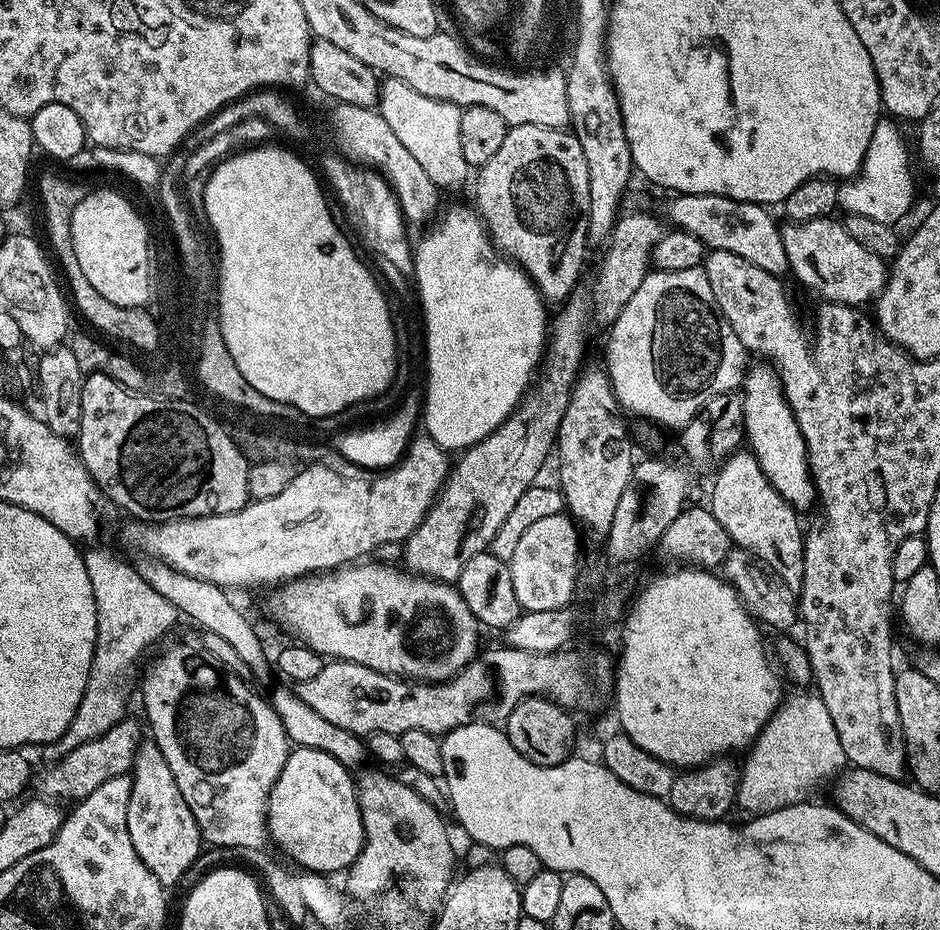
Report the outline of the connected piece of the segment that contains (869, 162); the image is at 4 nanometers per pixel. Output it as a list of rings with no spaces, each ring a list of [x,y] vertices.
[[[881,118],[874,126],[874,134],[870,134],[870,146],[866,146],[859,172],[845,179],[838,187],[836,203],[841,209],[854,210],[866,218],[889,222],[897,222],[911,210],[912,168],[908,165],[908,148],[904,145],[904,136],[895,126],[888,118]]]

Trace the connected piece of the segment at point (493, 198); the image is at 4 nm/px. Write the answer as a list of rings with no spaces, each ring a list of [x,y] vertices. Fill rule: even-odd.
[[[514,124],[509,127],[502,146],[490,162],[475,173],[476,201],[474,207],[488,229],[493,244],[509,260],[520,265],[545,301],[563,302],[581,283],[584,248],[588,242],[590,214],[590,174],[586,154],[578,146],[578,138],[567,127],[551,128],[541,124]]]

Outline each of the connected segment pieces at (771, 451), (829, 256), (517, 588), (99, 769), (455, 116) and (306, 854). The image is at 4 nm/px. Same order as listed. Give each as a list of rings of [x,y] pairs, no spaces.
[[[756,362],[756,365],[745,371],[742,381],[744,397],[744,434],[747,447],[756,457],[758,466],[762,466],[762,474],[786,498],[791,508],[805,510],[817,503],[816,487],[812,481],[812,473],[808,470],[808,451],[802,438],[802,430],[798,430],[798,422],[786,402],[784,387],[775,368],[767,362]]]
[[[816,217],[810,221],[800,223],[785,223],[781,227],[782,246],[786,246],[786,258],[788,259],[789,273],[800,284],[805,284],[812,292],[817,292],[824,302],[833,304],[850,304],[853,306],[864,306],[864,303],[875,301],[884,289],[884,282],[888,278],[886,261],[878,258],[878,254],[870,254],[859,242],[854,242],[850,234],[844,229],[843,223],[836,218]]]
[[[564,512],[541,518],[534,526],[527,527],[512,560],[508,561],[510,578],[514,578],[514,594],[523,611],[558,610],[573,603],[576,575],[580,572],[580,536],[582,540],[576,521]]]
[[[131,718],[119,720],[101,737],[83,742],[82,746],[71,750],[70,754],[53,763],[48,768],[49,772],[40,780],[39,795],[52,802],[79,802],[86,799],[90,794],[94,794],[94,790],[98,790],[98,786],[102,786],[102,782],[110,782],[110,778],[131,773],[132,763],[141,743],[139,726]]]
[[[385,77],[381,81],[378,111],[389,123],[390,130],[401,139],[402,146],[421,163],[422,170],[438,188],[456,188],[470,176],[459,141],[459,123],[463,112],[459,105],[428,98],[398,79]]]
[[[293,747],[288,753],[286,766],[282,766],[282,774],[274,782],[272,793],[268,796],[268,835],[273,845],[276,843],[290,859],[297,860],[301,864],[301,869],[321,874],[333,874],[332,872],[341,871],[340,873],[343,873],[351,868],[353,862],[358,858],[358,854],[364,848],[364,823],[362,822],[362,814],[356,797],[356,780],[350,769],[342,766],[342,762],[338,762],[338,758],[330,758],[330,754],[322,754],[322,750]]]

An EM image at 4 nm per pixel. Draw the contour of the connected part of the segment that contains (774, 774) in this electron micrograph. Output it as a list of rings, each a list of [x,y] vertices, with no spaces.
[[[789,695],[757,734],[755,744],[747,749],[748,757],[742,760],[736,795],[736,808],[744,811],[745,817],[764,816],[767,812],[782,810],[791,804],[805,803],[811,797],[808,796],[811,792],[818,791],[824,783],[827,785],[835,781],[845,771],[848,759],[842,750],[842,741],[838,739],[838,730],[834,730],[834,718],[826,714],[826,702],[822,702],[819,695],[811,695]]]

